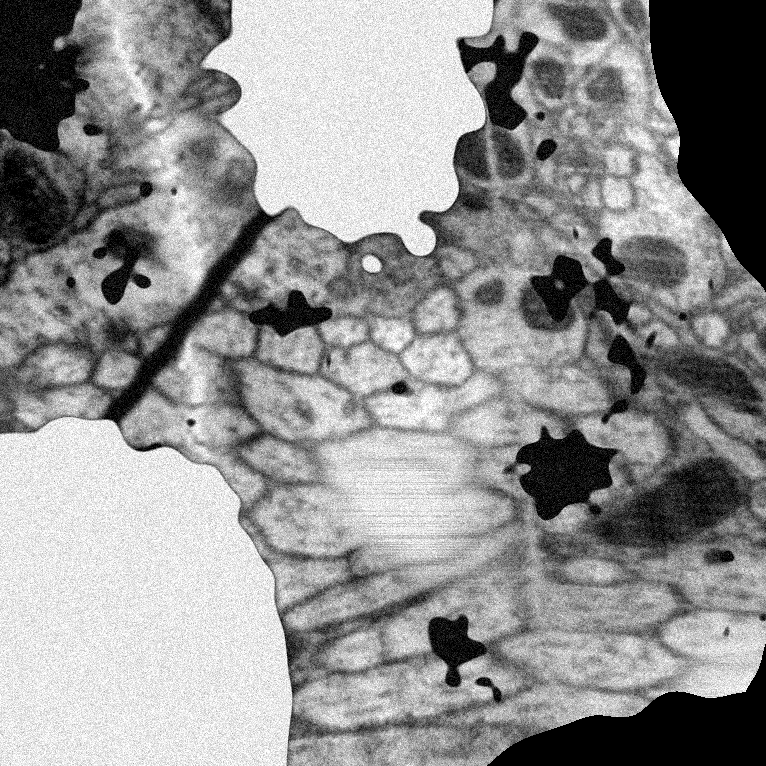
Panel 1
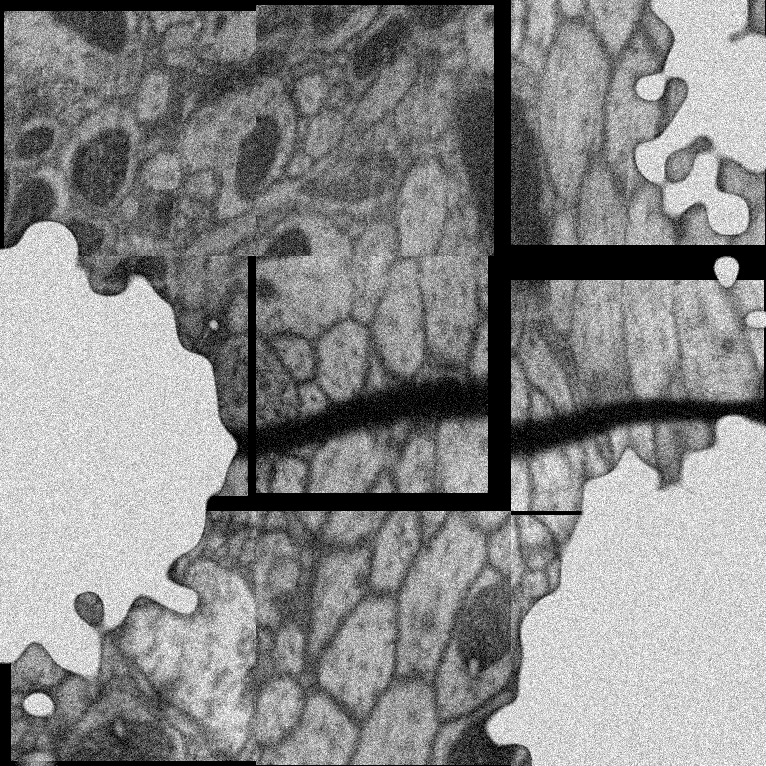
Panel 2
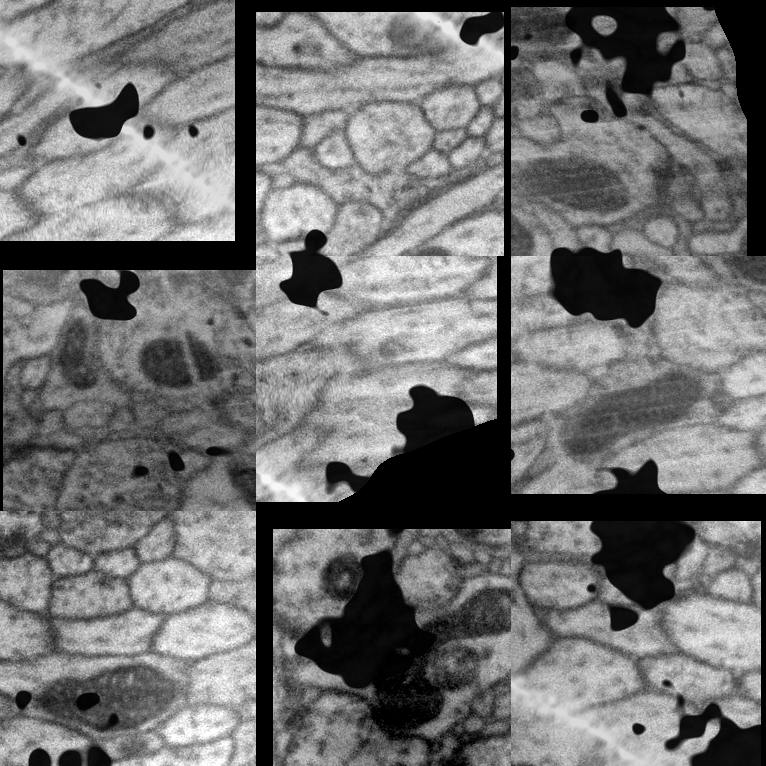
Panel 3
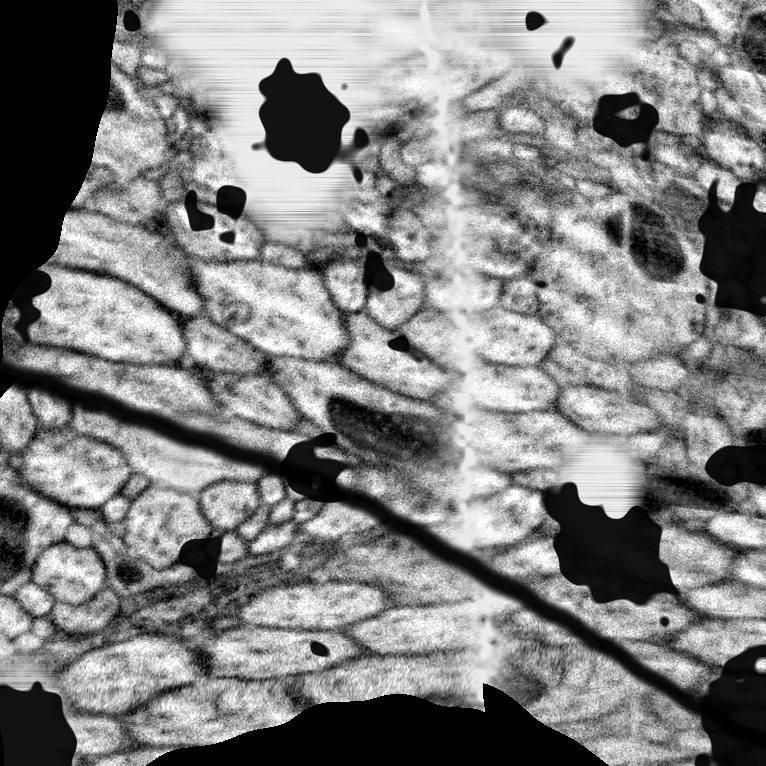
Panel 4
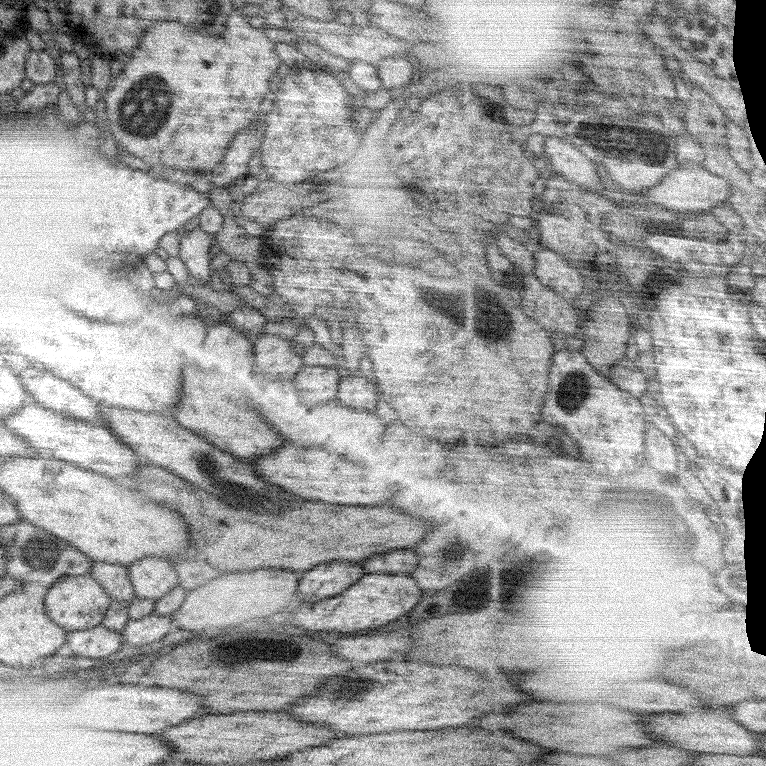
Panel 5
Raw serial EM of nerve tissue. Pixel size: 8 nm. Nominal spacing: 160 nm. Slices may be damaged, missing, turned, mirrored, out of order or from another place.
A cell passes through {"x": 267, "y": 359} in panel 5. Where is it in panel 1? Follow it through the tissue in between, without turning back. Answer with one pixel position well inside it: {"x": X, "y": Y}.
{"x": 347, "y": 331}

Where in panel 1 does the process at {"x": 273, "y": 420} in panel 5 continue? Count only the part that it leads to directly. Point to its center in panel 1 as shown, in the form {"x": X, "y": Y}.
{"x": 364, "y": 370}

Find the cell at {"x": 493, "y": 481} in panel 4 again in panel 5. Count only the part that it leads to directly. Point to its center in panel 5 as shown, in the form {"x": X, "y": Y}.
{"x": 328, "y": 580}

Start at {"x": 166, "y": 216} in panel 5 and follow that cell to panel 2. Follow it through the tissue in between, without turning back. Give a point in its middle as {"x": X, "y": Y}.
{"x": 205, "y": 652}

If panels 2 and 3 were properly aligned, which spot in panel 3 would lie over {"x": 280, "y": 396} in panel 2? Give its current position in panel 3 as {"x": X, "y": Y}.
{"x": 124, "y": 526}

